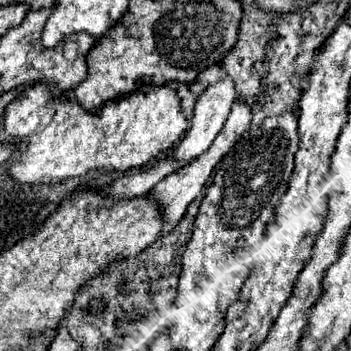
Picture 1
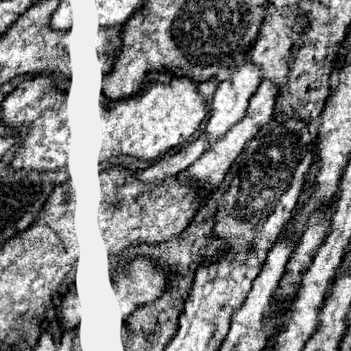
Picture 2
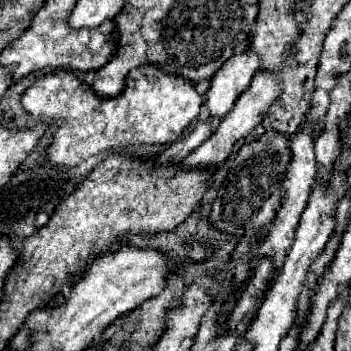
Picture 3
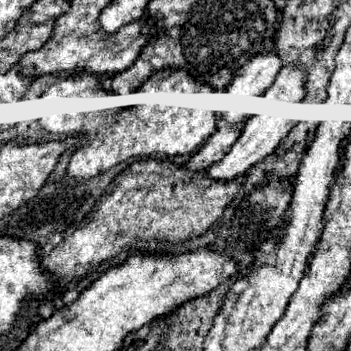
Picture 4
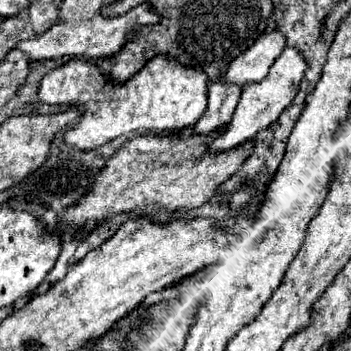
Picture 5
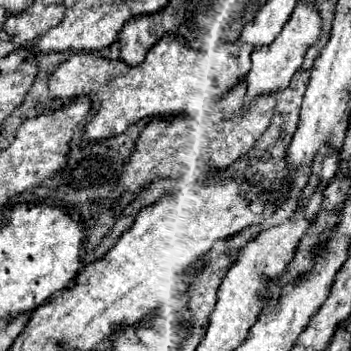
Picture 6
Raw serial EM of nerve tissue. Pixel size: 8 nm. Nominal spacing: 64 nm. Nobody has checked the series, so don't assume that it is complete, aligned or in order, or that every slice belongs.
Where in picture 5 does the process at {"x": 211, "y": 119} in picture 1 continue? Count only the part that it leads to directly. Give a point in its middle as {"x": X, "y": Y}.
{"x": 252, "y": 67}

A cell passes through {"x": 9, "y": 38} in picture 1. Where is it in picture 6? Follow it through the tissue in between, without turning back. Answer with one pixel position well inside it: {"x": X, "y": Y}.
{"x": 96, "y": 5}

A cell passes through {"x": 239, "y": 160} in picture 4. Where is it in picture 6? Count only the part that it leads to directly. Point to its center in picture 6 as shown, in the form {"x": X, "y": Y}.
{"x": 273, "y": 66}

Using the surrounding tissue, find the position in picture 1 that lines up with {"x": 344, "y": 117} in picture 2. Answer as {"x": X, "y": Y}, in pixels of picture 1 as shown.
{"x": 327, "y": 120}

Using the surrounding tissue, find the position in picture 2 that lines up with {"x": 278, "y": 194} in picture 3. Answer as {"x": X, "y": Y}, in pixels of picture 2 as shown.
{"x": 288, "y": 194}

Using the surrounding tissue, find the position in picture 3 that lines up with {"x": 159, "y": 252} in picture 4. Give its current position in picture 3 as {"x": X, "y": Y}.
{"x": 151, "y": 233}

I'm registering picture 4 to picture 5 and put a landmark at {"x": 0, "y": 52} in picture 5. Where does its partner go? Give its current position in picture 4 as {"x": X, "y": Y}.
{"x": 9, "y": 64}

